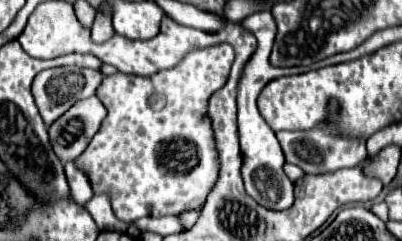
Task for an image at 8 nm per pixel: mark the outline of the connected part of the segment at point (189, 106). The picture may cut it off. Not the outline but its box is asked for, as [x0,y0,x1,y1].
[74,44,234,222]

